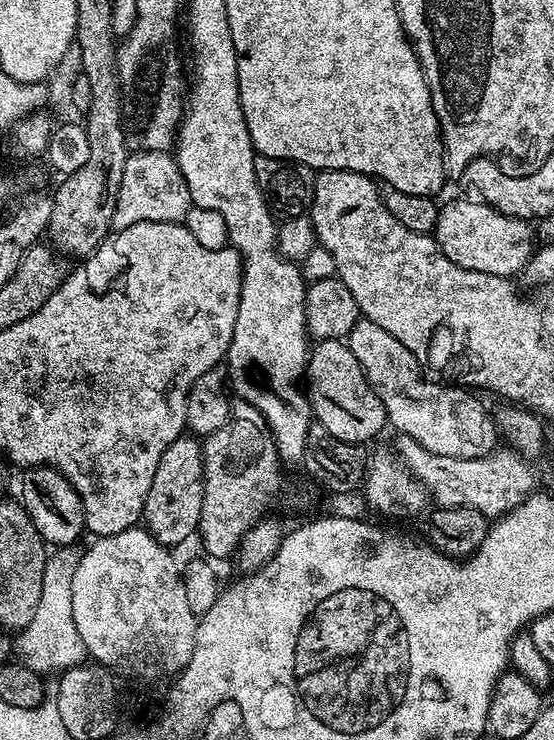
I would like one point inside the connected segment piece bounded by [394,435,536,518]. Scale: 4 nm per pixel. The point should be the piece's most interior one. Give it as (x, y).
(495, 484)

